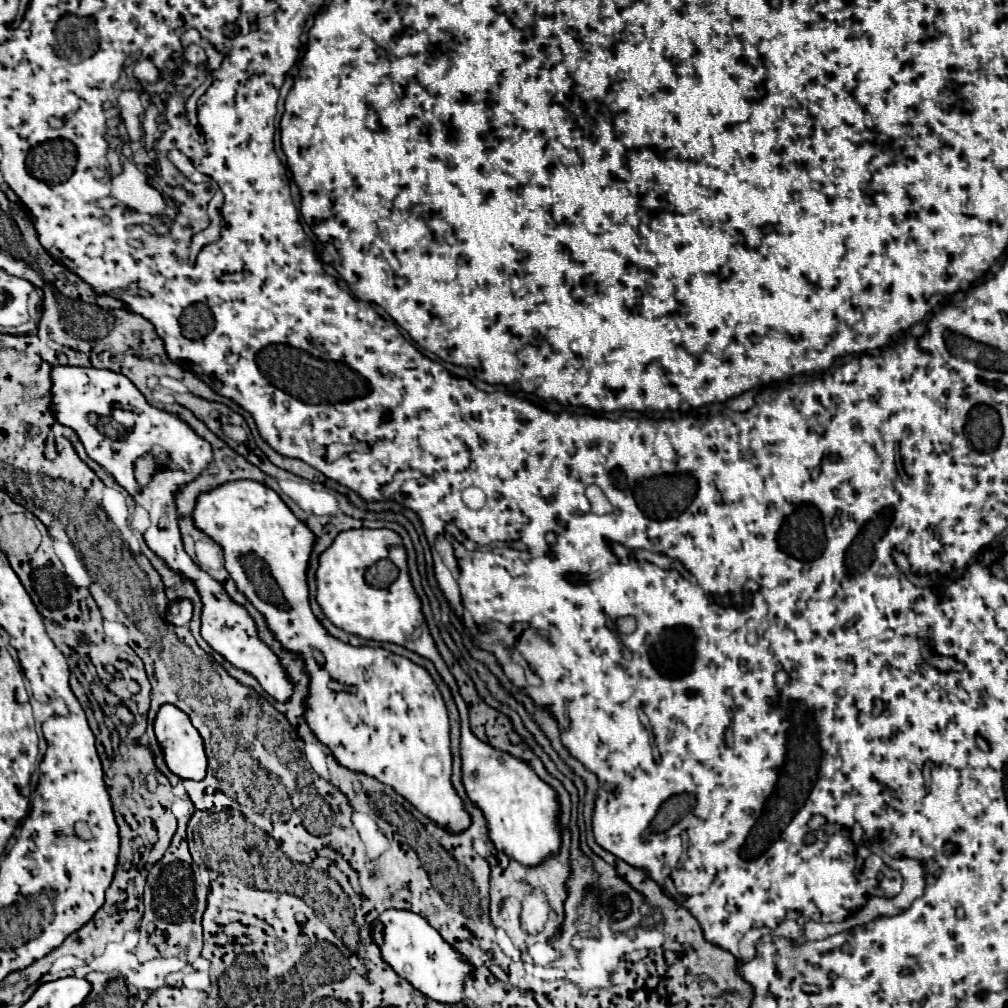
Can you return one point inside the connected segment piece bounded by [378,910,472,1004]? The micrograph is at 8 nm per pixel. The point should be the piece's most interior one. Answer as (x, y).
(413, 948)

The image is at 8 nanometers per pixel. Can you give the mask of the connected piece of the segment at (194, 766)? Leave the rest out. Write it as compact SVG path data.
M164 704L154 720L154 732L156 732L156 738L162 746L162 750L164 750L166 764L176 776L180 776L184 780L204 780L206 768L208 768L208 758L204 752L202 736L180 708L176 708L172 704Z

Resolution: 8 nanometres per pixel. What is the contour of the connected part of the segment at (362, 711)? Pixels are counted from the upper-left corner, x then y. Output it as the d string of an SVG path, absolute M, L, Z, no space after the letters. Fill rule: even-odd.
M236 480L218 486L212 492L200 494L194 510L194 522L224 550L226 570L248 600L266 616L276 638L290 652L300 652L310 674L310 694L306 698L306 720L322 744L326 744L334 758L354 770L374 776L382 784L394 788L416 810L420 810L434 824L446 828L450 834L460 834L470 828L472 818L464 810L464 802L452 786L452 752L450 752L450 724L444 698L426 668L412 660L388 652L384 648L354 648L330 636L310 610L308 592L308 562L314 548L314 532L294 516L284 500L266 484L254 480ZM332 682L352 688L332 688Z

